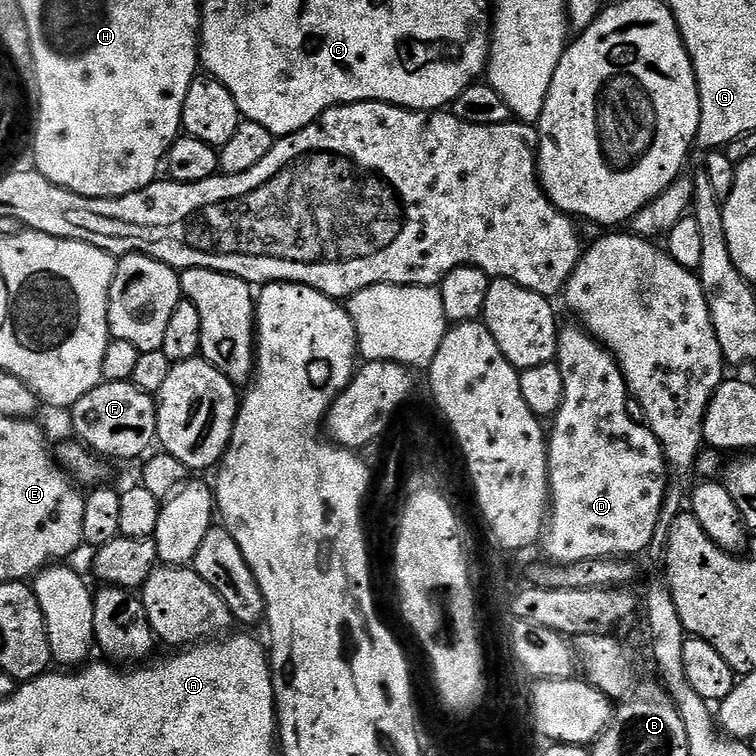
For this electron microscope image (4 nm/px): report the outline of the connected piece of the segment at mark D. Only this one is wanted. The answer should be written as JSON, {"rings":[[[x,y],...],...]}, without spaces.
{"rings":[[[579,326],[559,329],[555,364],[562,370],[562,406],[557,410],[547,433],[548,495],[550,507],[542,545],[549,561],[573,564],[583,560],[632,558],[647,553],[654,538],[660,513],[665,511],[664,491],[670,481],[670,469],[658,438],[644,424],[626,414],[630,399],[616,359],[590,333]]]}

